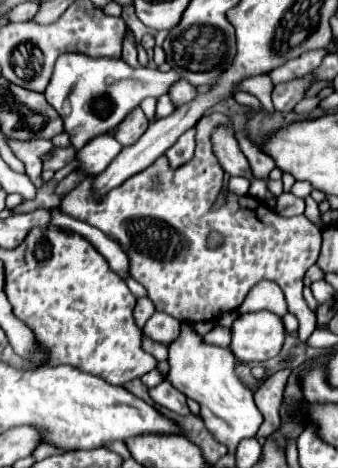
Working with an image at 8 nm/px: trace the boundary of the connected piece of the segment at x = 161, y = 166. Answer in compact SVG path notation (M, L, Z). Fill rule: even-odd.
M208 113L198 121L198 139L196 153L186 165L172 169L166 157L158 157L148 169L132 175L120 187L112 189L106 197L92 199L92 177L84 179L76 189L72 189L60 209L74 219L80 219L92 227L104 231L110 239L118 241L120 247L130 257L132 277L148 289L148 297L154 301L156 311L164 311L184 323L196 321L216 321L224 313L234 311L242 305L248 291L262 279L274 281L284 291L288 311L300 319L300 341L306 341L314 331L314 313L308 309L302 297L302 279L308 267L312 267L320 255L320 231L304 215L282 217L270 207L252 197L238 197L228 193L226 203L220 209L214 209L214 201L222 189L222 169L212 151L210 133L216 125L232 125L230 119L222 113ZM210 231L220 231L224 235L224 245L210 251L206 247L206 237Z

